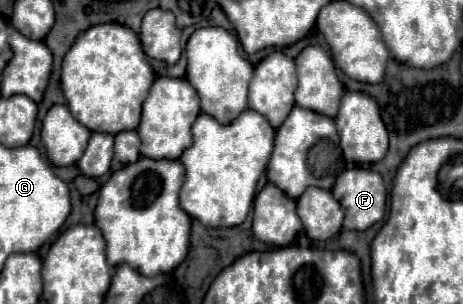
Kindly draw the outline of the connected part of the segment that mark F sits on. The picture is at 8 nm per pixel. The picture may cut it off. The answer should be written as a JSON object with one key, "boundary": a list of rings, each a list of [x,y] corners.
{"boundary":[[[352,168],[342,172],[332,188],[332,196],[344,210],[344,228],[368,230],[386,214],[386,186],[378,172]]]}

